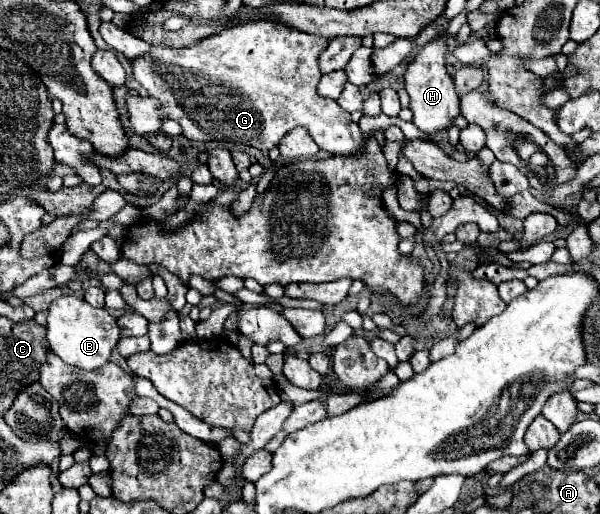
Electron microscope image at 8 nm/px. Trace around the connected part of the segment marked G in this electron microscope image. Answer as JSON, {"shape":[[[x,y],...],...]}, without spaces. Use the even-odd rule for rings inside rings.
{"shape":[[[259,19],[225,29],[225,33],[217,33],[217,37],[209,37],[209,41],[201,41],[201,45],[189,49],[161,49],[161,45],[155,45],[149,57],[133,61],[133,77],[151,97],[161,101],[163,115],[175,119],[183,127],[183,135],[191,141],[231,141],[269,151],[279,145],[289,129],[305,127],[319,149],[331,155],[355,155],[363,147],[359,125],[351,121],[351,115],[337,101],[317,95],[317,81],[322,76],[318,57],[327,45],[328,40],[323,37],[289,29],[277,21]]]}

